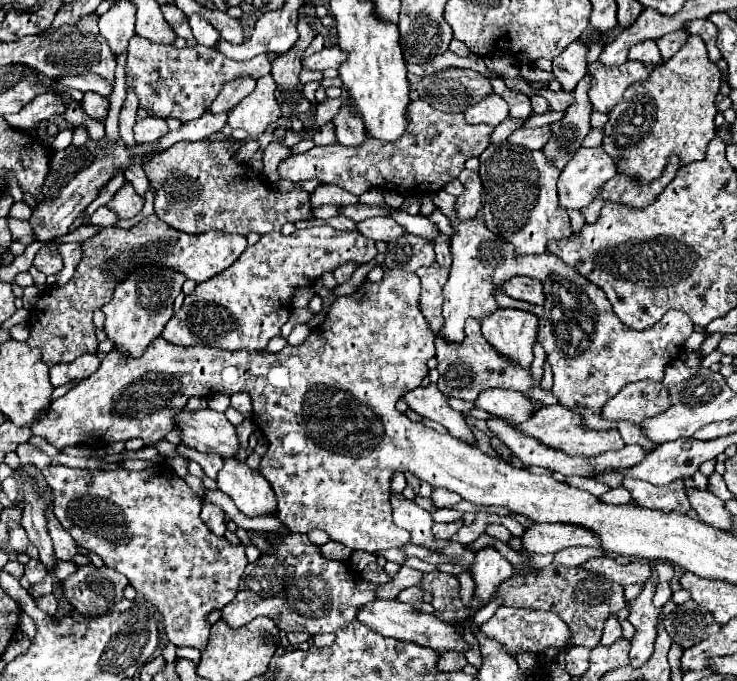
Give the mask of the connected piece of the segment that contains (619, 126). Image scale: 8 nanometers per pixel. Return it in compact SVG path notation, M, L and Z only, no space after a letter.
M691 35L669 61L657 71L651 71L645 83L629 87L631 91L625 93L623 101L609 113L601 145L617 163L617 171L641 185L649 185L663 175L671 155L679 157L681 167L701 161L709 139L715 135L715 97L719 83L721 73L717 65L709 61L703 39Z

